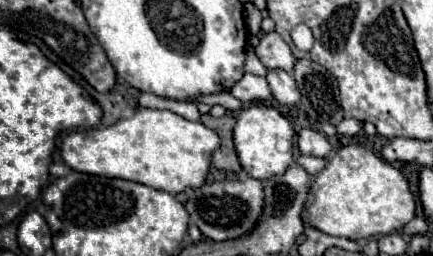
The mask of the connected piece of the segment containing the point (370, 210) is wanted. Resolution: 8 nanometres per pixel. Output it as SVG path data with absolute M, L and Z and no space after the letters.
M349 144L341 146L327 166L313 176L303 222L331 236L345 236L351 240L391 234L415 218L415 200L403 174L371 150Z

